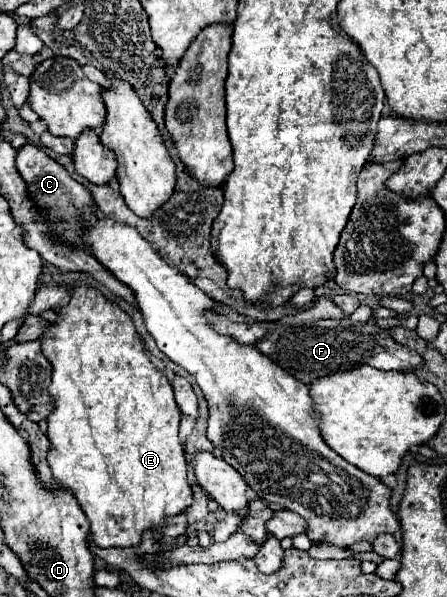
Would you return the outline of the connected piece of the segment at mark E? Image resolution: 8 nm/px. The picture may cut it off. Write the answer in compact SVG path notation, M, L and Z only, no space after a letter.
M77 282L71 288L71 300L67 306L63 308L55 308L57 312L57 320L53 324L49 324L49 328L43 332L41 336L41 350L45 354L45 358L51 362L53 366L53 376L51 376L51 386L49 386L49 394L53 398L53 412L47 418L49 424L49 432L47 438L51 442L51 450L49 450L49 466L53 470L53 478L57 484L61 484L63 488L71 490L73 496L77 498L81 510L85 512L87 520L89 520L89 532L93 542L99 548L131 548L137 546L141 542L141 534L145 530L155 530L155 526L165 524L165 520L169 516L177 516L181 514L187 506L191 506L193 496L191 496L191 486L187 480L187 460L185 460L185 450L183 444L179 440L179 420L181 420L181 410L177 408L177 402L173 398L173 390L171 390L171 382L165 378L165 374L161 370L157 370L151 360L149 354L145 352L145 342L141 340L141 336L137 334L131 318L111 300L107 300L99 290L91 288L85 282Z

